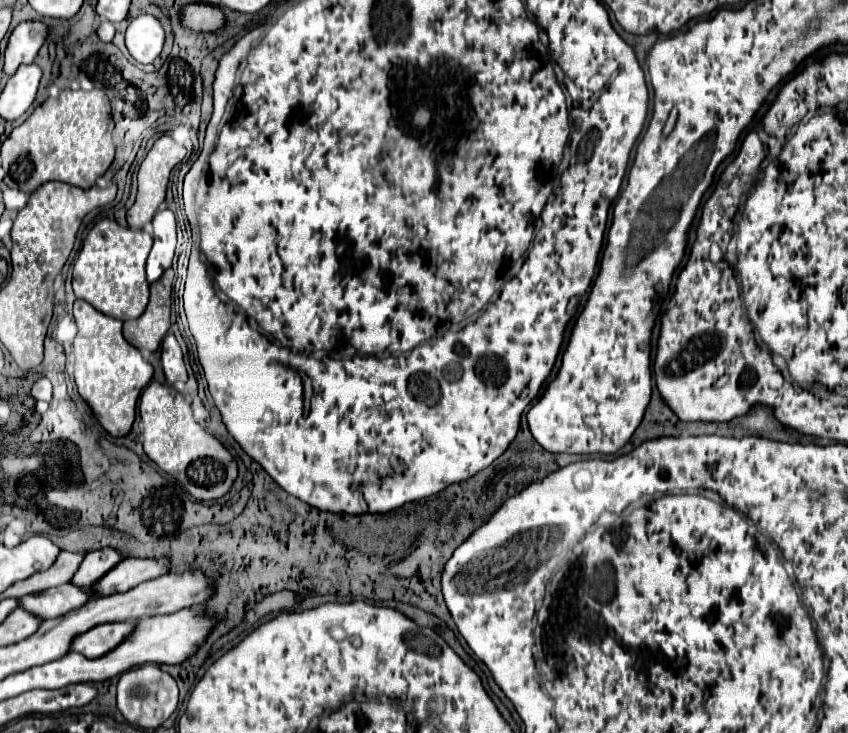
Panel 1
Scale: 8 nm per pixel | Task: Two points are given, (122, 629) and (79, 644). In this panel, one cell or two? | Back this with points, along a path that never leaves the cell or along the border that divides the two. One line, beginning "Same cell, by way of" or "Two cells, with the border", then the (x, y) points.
Same cell, by way of (107, 640)

